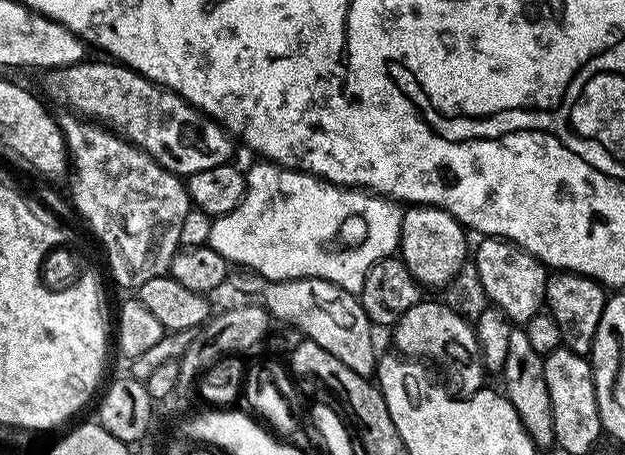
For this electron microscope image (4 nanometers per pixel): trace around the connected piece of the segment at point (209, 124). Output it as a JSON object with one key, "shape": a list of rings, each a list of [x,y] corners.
{"shape":[[[85,61],[75,63],[69,67],[54,67],[43,72],[44,87],[48,90],[49,100],[57,99],[65,103],[65,108],[71,109],[75,114],[101,125],[107,125],[117,135],[124,136],[136,147],[140,147],[150,157],[154,157],[167,171],[175,175],[187,177],[194,173],[202,173],[202,169],[214,169],[218,165],[229,162],[233,157],[233,136],[229,135],[220,124],[208,115],[204,115],[194,105],[190,105],[181,95],[159,87],[154,81],[142,77],[136,71],[131,71],[124,64],[115,61],[104,63],[91,63]]]}

